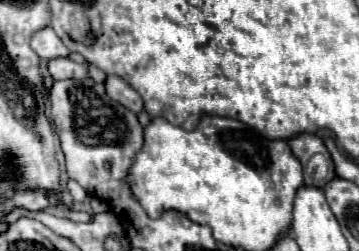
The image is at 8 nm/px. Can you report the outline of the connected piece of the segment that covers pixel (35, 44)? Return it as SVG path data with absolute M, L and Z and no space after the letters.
M43 26L31 36L31 48L41 60L51 60L51 58L69 54L69 50L63 46L63 42L57 38L51 26Z

